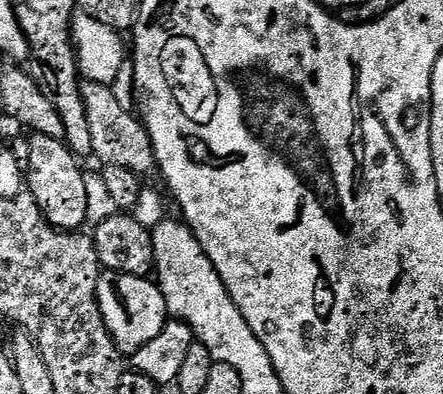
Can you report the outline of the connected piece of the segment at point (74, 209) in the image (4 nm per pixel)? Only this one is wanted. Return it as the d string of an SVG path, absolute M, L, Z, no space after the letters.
M32 133L27 146L27 166L25 162L25 186L33 200L41 208L47 219L54 219L56 230L71 232L80 229L79 222L87 218L87 186L79 171L76 155L60 139L44 134Z

